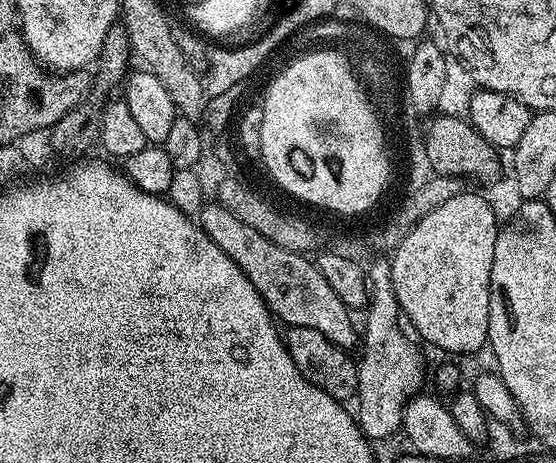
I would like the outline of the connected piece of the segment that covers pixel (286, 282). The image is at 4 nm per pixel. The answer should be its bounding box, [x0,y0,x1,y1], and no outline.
[196,200,358,352]

